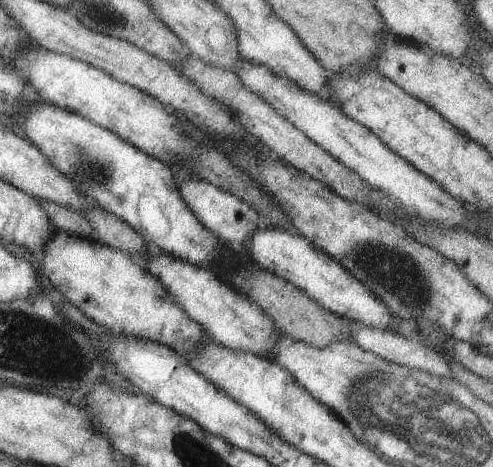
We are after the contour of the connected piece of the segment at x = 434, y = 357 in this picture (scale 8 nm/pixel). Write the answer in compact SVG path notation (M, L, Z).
M347 320L347 322L349 322L349 340L355 342L365 352L373 352L375 356L379 356L379 358L383 358L395 366L403 366L403 368L411 368L411 370L423 370L423 372L429 372L429 374L439 376L439 378L451 376L451 366L445 362L445 358L437 350L427 348L421 342L413 342L413 340L403 338L403 336L389 332L389 330L373 328L373 326L367 326L361 322L351 322L351 320Z

